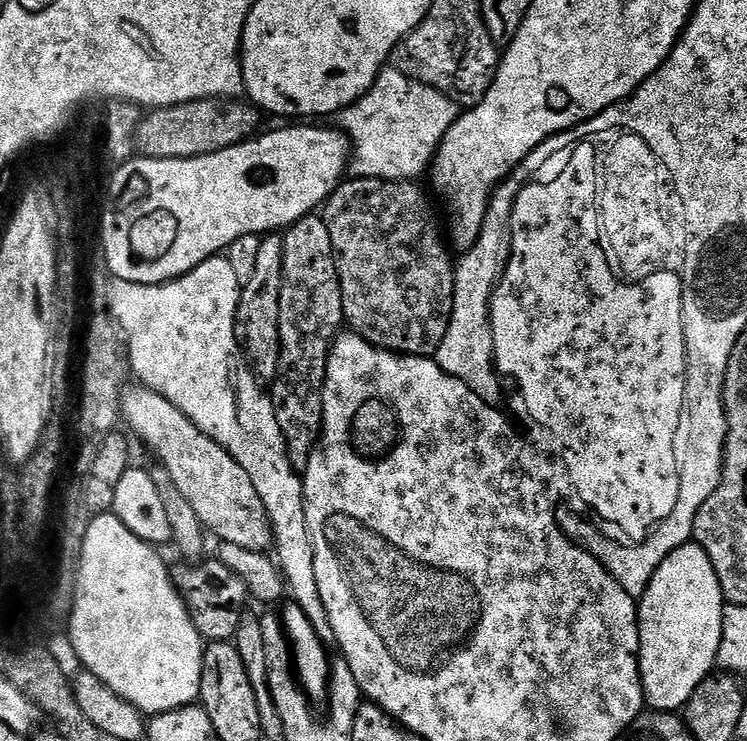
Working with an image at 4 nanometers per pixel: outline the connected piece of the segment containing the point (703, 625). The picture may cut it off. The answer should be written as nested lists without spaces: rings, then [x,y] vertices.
[[[694,542],[682,545],[650,578],[650,586],[638,600],[640,617],[640,685],[644,687],[644,698],[649,709],[657,712],[676,712],[683,709],[688,699],[698,690],[707,676],[713,675],[717,667],[716,655],[722,642],[722,618],[726,601],[718,574],[706,554]]]

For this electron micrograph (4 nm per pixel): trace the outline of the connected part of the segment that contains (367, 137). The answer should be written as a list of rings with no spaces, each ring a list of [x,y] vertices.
[[[385,66],[374,86],[349,108],[338,113],[339,127],[350,145],[353,177],[415,181],[432,167],[433,154],[458,115],[458,106],[445,92],[406,78],[398,69]]]

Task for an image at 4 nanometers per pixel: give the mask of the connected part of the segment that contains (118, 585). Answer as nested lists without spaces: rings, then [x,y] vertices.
[[[96,514],[88,520],[88,529],[84,537],[79,568],[76,573],[75,596],[72,600],[72,612],[66,619],[66,633],[73,642],[77,658],[87,671],[93,672],[106,686],[121,696],[126,702],[130,702],[137,710],[145,714],[157,712],[169,712],[195,705],[200,698],[200,679],[202,678],[202,658],[204,657],[205,641],[198,634],[194,622],[190,618],[188,608],[184,605],[184,599],[180,597],[175,586],[172,584],[169,565],[164,565],[164,560],[159,556],[157,549],[147,544],[142,538],[130,534],[126,526],[114,514]]]

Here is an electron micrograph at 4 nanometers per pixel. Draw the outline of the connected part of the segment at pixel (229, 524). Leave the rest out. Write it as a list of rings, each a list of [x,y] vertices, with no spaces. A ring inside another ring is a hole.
[[[125,387],[120,402],[123,423],[128,423],[132,427],[131,435],[136,435],[160,459],[157,460],[159,467],[170,474],[170,482],[174,482],[174,486],[178,486],[178,494],[190,502],[205,530],[211,535],[213,532],[217,541],[233,543],[242,550],[267,553],[274,544],[272,523],[266,514],[266,506],[262,506],[262,498],[258,498],[258,490],[254,490],[254,482],[250,482],[250,474],[246,474],[246,470],[242,470],[242,466],[238,466],[238,462],[234,462],[234,458],[222,446],[218,446],[218,442],[202,434],[202,430],[198,430],[198,426],[194,426],[194,422],[190,422],[182,410],[178,410],[178,406],[162,398],[152,388],[135,387]]]

